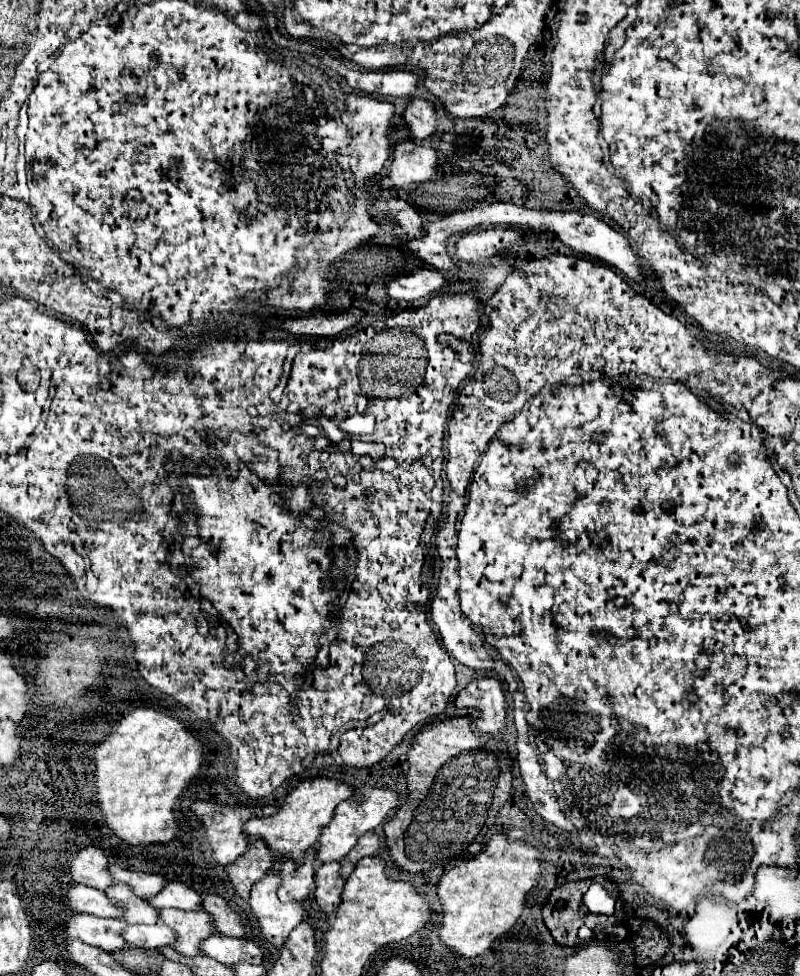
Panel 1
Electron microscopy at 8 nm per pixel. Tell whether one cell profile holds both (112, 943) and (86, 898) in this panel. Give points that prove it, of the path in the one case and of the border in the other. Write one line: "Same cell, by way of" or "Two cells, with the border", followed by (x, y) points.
Two cells, with the border (73, 912), (92, 914), (93, 916), (98, 916), (101, 918), (123, 919)

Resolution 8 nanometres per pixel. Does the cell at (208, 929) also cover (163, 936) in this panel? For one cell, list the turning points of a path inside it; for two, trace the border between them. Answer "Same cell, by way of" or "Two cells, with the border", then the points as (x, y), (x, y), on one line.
Two cells, with the border (160, 923), (170, 926), (170, 929), (173, 929), (174, 933), (177, 933), (177, 941), (174, 941), (174, 944), (172, 946)

